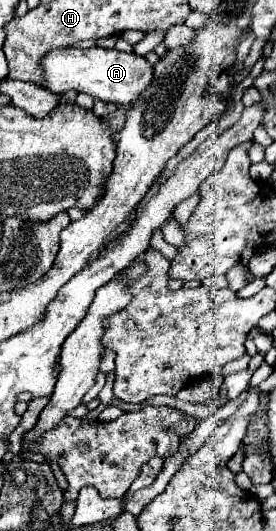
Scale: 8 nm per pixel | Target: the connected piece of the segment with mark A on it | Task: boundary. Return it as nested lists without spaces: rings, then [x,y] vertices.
[[[56,49],[50,51],[44,61],[44,87],[50,89],[52,93],[64,93],[64,91],[78,91],[78,93],[88,93],[96,99],[102,99],[106,103],[116,103],[116,105],[134,105],[138,97],[146,91],[146,85],[154,79],[154,67],[140,55],[136,53],[122,53],[116,49]]]

